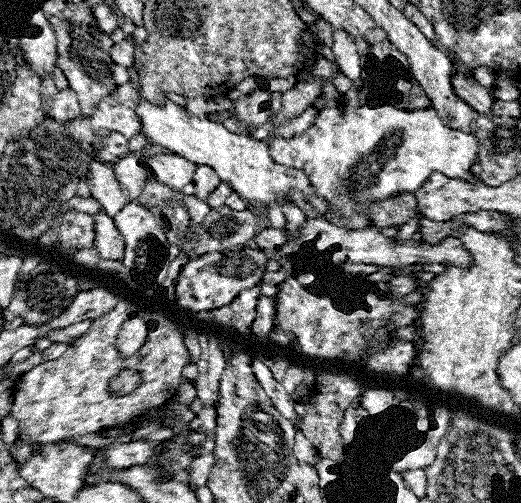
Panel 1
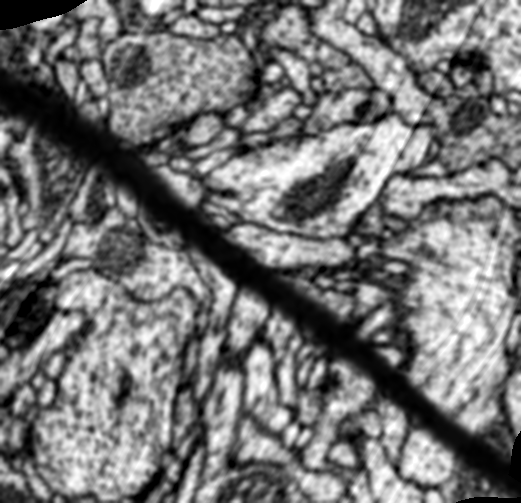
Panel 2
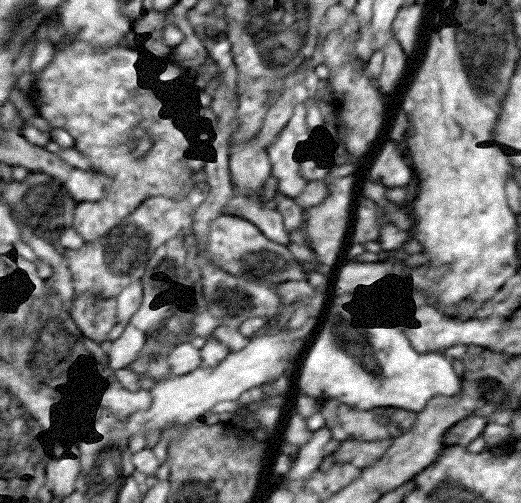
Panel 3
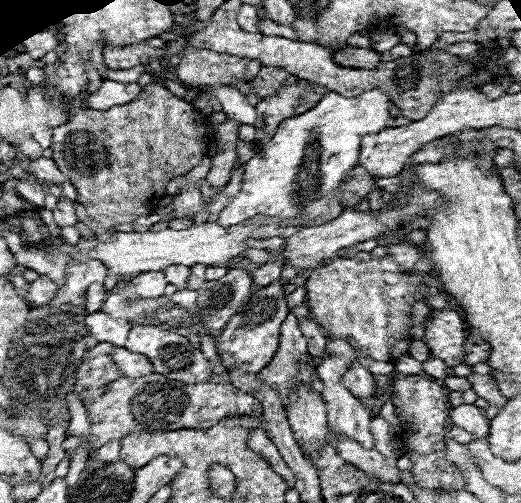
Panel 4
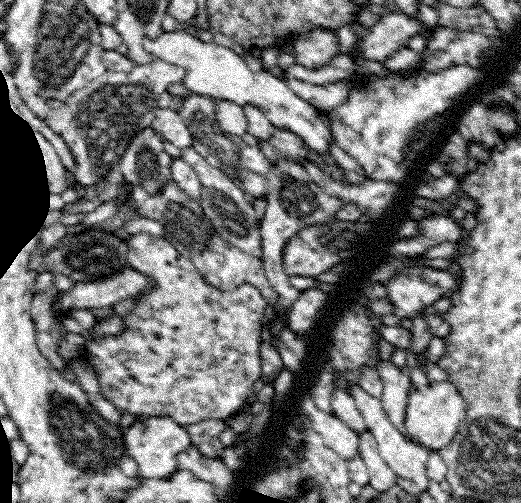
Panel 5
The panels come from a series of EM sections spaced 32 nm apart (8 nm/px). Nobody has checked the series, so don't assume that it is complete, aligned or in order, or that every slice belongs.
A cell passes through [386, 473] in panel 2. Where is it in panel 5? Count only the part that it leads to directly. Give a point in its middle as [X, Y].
[405, 460]

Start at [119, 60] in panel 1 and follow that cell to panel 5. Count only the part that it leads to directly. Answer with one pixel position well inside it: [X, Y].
[183, 7]

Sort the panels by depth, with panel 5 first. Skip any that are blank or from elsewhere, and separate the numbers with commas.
5, 2, 3, 4, 1

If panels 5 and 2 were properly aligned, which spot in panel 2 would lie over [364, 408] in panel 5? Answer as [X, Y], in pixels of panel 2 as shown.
[360, 449]

